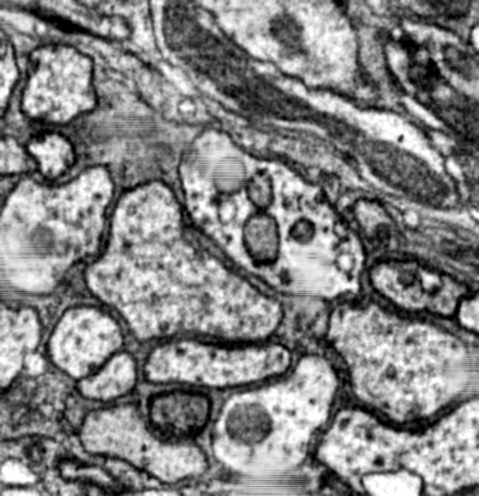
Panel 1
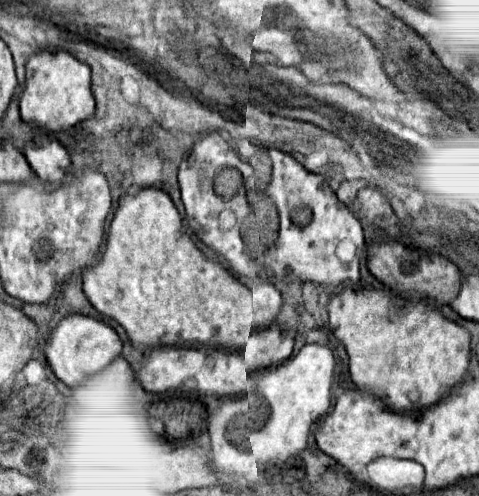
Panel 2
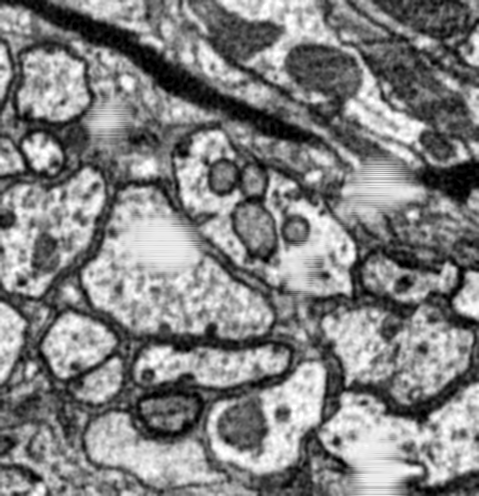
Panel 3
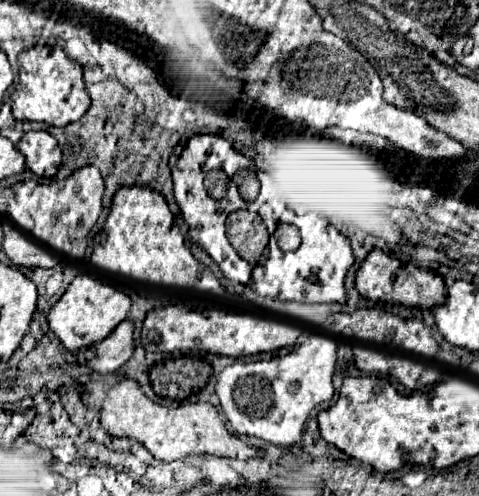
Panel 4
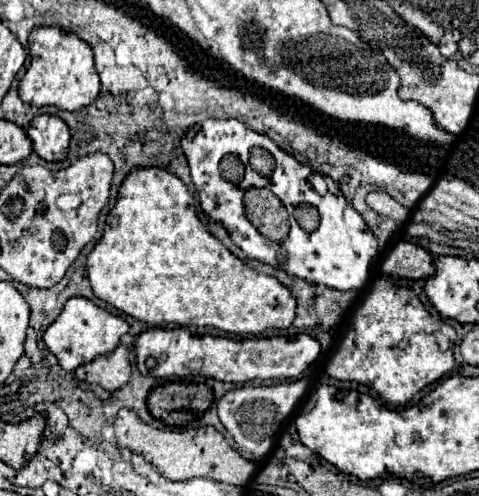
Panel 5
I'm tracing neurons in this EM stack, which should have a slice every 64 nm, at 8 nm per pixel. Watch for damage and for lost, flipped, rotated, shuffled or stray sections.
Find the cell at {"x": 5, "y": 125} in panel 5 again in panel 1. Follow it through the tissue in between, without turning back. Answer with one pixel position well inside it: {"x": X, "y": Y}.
{"x": 0, "y": 154}

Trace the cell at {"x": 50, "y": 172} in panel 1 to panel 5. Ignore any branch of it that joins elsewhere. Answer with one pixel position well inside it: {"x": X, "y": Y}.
{"x": 50, "y": 135}

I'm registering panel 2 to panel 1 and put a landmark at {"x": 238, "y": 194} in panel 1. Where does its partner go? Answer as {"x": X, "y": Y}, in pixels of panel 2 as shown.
{"x": 237, "y": 204}

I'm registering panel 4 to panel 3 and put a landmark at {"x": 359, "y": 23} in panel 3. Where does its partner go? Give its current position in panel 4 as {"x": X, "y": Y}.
{"x": 360, "y": 23}

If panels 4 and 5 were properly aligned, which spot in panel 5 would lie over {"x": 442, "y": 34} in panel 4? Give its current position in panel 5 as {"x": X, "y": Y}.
{"x": 455, "y": 32}

